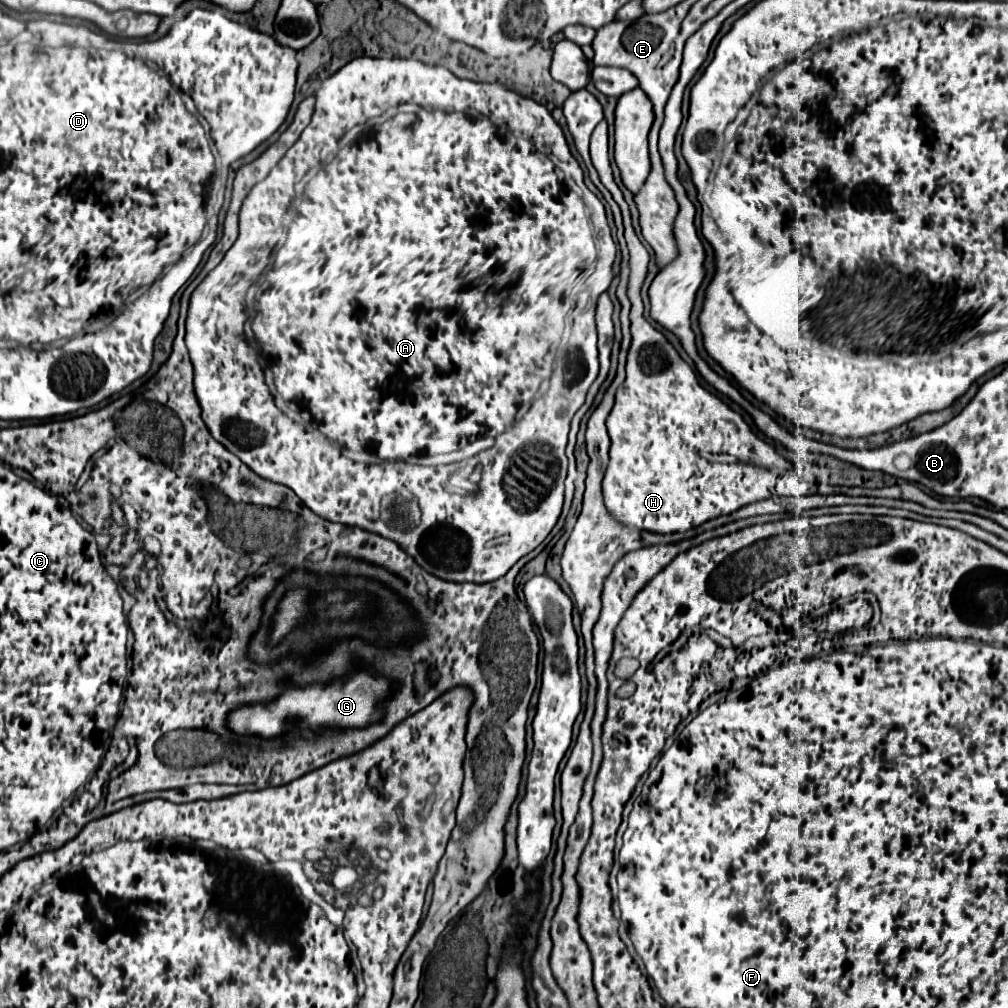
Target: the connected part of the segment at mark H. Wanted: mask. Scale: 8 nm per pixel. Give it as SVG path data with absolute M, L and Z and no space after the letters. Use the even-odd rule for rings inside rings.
M602 120L590 140L590 156L592 164L600 174L602 184L608 188L612 198L622 210L624 228L626 228L626 242L630 248L630 284L628 284L628 298L632 302L630 310L630 332L632 332L632 344L626 356L626 380L616 390L616 400L610 416L606 420L606 428L612 440L610 446L610 464L604 476L604 502L608 510L618 518L622 524L630 524L638 530L648 532L686 532L694 526L700 526L702 522L732 514L740 506L746 506L750 502L758 502L770 496L806 496L816 494L816 484L808 484L806 480L791 480L793 474L792 464L776 454L776 450L760 440L750 426L742 420L738 412L732 412L726 402L722 402L716 394L708 392L698 384L698 378L694 370L678 356L678 352L672 348L672 344L652 328L648 320L644 320L644 306L640 298L640 288L644 284L650 254L634 234L632 222L630 222L630 210L628 204L622 198L620 188L614 182L610 158L608 158L608 126L606 120Z

